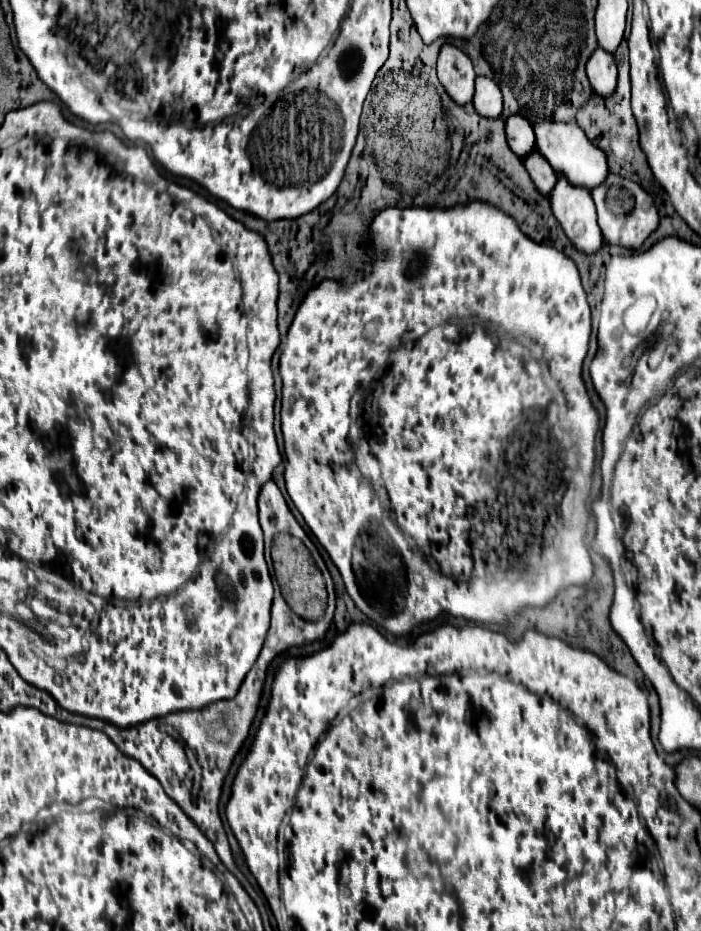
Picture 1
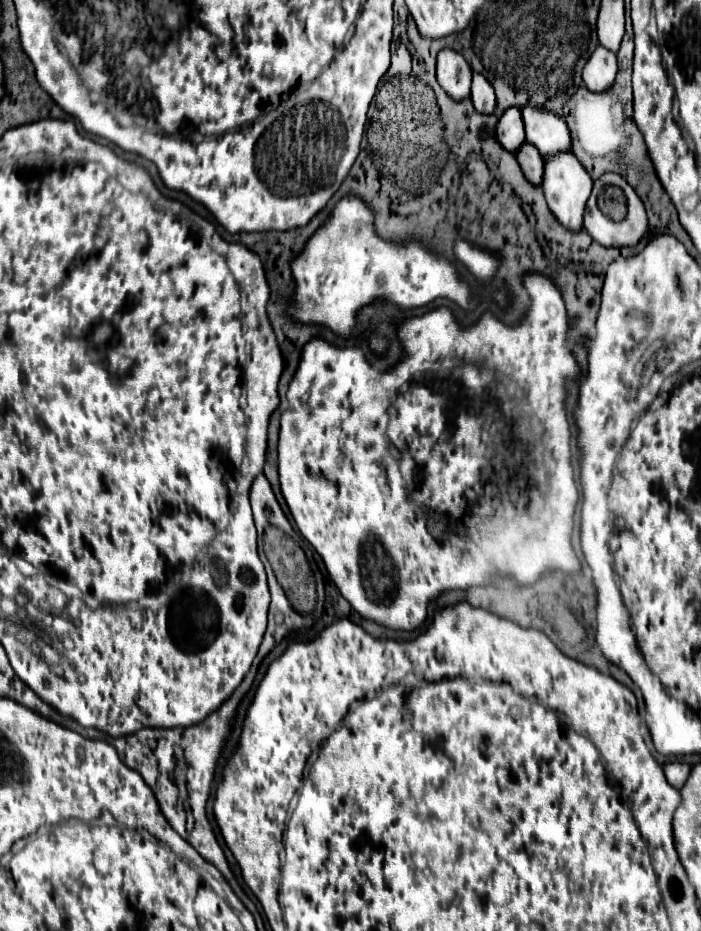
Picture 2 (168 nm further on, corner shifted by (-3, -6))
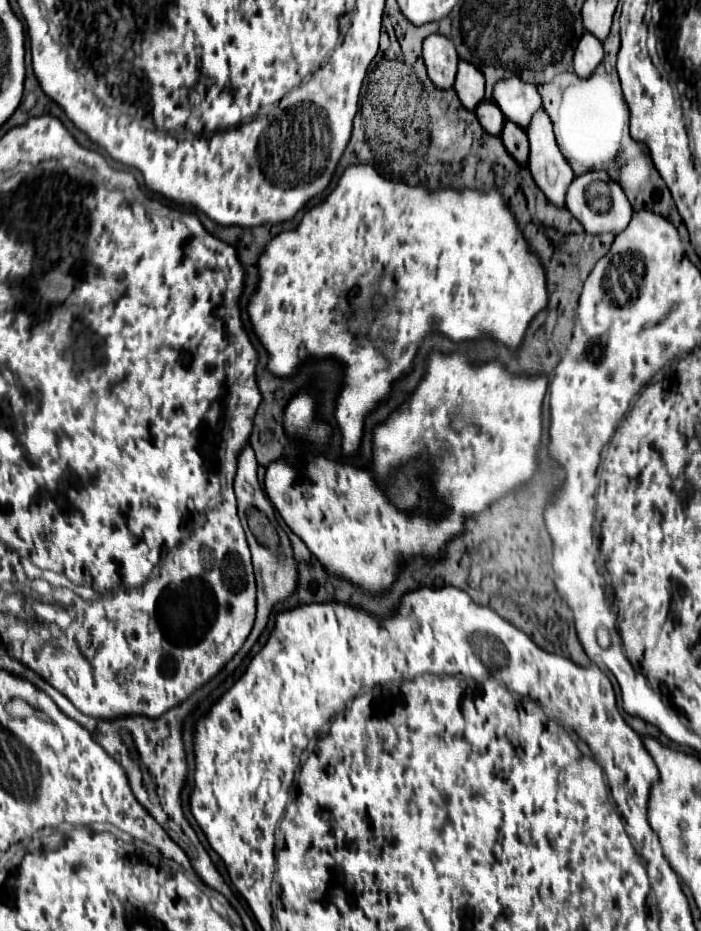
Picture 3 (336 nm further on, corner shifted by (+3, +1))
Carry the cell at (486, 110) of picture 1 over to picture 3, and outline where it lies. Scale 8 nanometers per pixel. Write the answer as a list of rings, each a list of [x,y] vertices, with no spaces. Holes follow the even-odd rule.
[[[460,61],[454,91],[458,93],[462,105],[474,111],[484,101],[484,75],[472,63]]]

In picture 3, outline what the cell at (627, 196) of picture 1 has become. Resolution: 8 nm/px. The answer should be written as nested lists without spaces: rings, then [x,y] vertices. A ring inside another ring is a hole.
[[[588,171],[584,175],[574,177],[574,181],[570,185],[570,193],[566,195],[566,207],[580,221],[580,225],[592,235],[622,233],[622,229],[628,227],[632,213],[634,213],[622,187],[616,181],[612,181],[606,171]]]

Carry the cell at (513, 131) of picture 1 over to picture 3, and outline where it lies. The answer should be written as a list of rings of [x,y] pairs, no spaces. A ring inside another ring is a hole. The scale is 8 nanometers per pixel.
[[[482,101],[482,105],[478,105],[476,113],[478,113],[478,119],[482,121],[482,127],[488,133],[494,133],[494,135],[500,135],[502,133],[506,117],[504,117],[504,113],[500,111],[500,107],[496,103]]]

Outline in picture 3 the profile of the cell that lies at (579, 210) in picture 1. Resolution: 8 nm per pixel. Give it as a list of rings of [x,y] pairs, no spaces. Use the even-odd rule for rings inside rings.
[[[544,109],[542,113],[534,115],[534,121],[530,125],[530,129],[526,131],[528,139],[530,139],[530,159],[528,159],[528,169],[536,181],[536,185],[542,189],[542,193],[548,197],[548,201],[552,201],[556,207],[566,207],[566,193],[570,183],[574,181],[574,171],[572,167],[566,163],[566,157],[562,155],[562,151],[558,149],[558,143],[554,139],[552,133],[552,125],[550,119],[546,117]]]

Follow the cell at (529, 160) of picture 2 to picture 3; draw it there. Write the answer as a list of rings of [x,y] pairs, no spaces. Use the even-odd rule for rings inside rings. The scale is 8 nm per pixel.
[[[506,121],[506,125],[504,125],[500,137],[502,137],[502,141],[504,141],[508,153],[510,153],[520,165],[526,165],[526,163],[528,163],[528,155],[530,155],[526,131],[524,131],[522,127],[514,125],[512,121]]]

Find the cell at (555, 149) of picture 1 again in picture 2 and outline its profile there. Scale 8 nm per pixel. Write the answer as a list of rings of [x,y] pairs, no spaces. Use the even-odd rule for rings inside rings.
[[[522,106],[522,120],[526,130],[526,140],[534,144],[542,156],[552,152],[570,150],[570,130],[562,116],[552,110],[542,110],[536,106]]]

